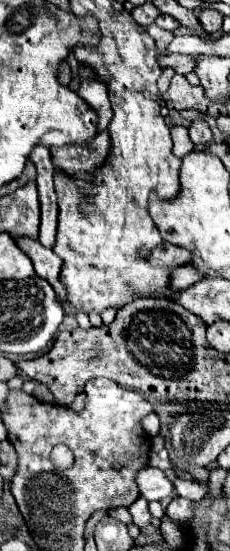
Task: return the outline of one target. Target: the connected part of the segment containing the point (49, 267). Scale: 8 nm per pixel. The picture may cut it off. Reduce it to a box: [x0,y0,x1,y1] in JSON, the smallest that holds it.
[16,238,64,294]

